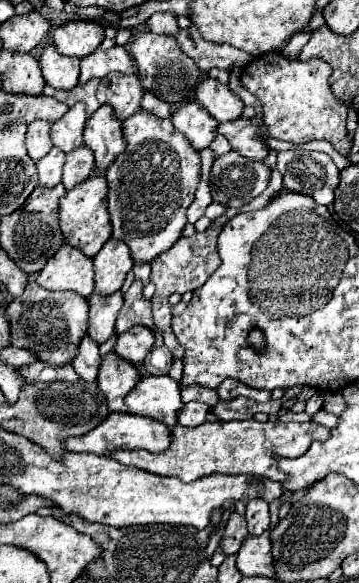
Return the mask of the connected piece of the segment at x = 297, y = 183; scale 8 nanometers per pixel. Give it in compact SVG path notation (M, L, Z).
M285 150L277 154L277 168L283 174L283 188L307 194L317 204L331 204L333 202L333 190L339 184L339 168L333 164L333 160L323 152L311 152L311 150Z

